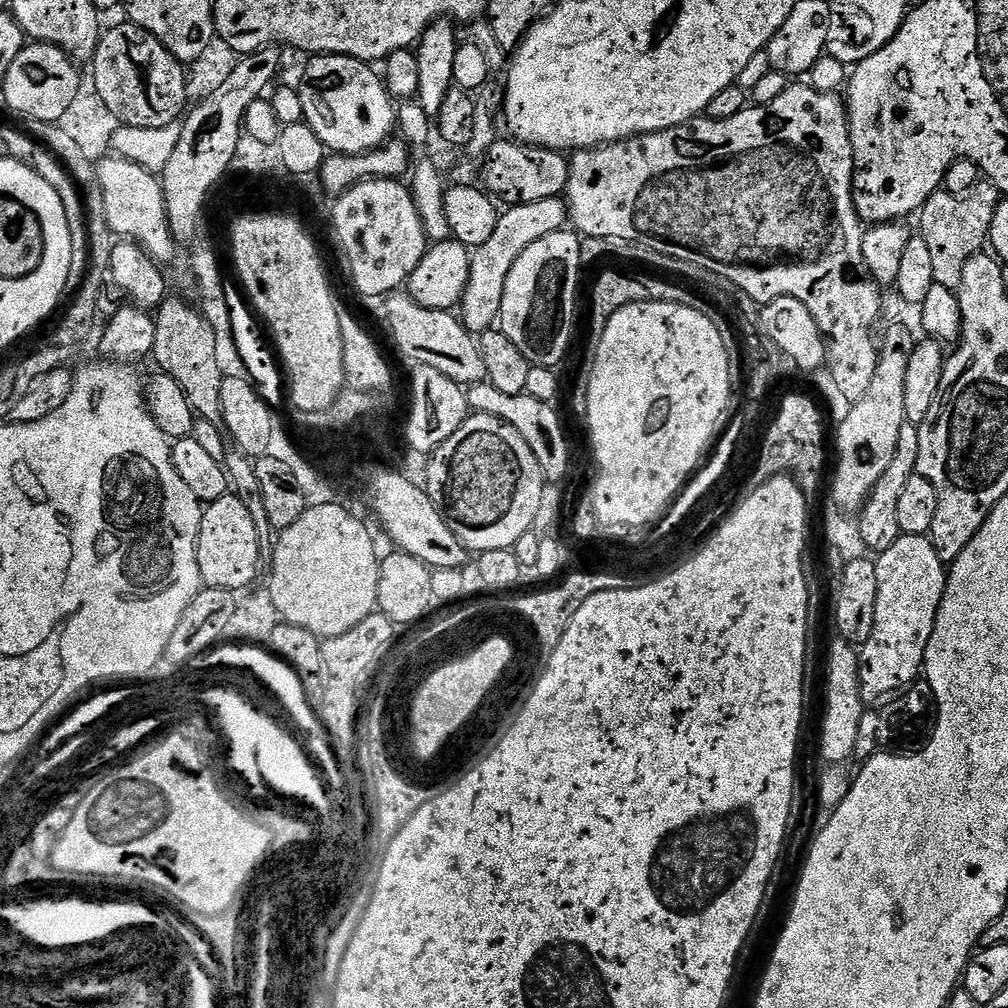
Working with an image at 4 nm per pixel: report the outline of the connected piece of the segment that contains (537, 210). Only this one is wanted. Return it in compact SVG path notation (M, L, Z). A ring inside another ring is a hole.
M563 197L511 205L507 210L501 213L498 226L487 242L473 253L471 277L462 301L462 319L473 334L483 334L497 323L506 278L526 247L548 234L563 231L570 220L568 204Z

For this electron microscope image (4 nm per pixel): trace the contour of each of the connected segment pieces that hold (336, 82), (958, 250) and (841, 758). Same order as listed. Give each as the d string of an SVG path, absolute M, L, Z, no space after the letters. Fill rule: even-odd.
M316 54L308 64L308 85L302 88L304 98L304 120L318 134L325 149L332 154L357 156L360 152L373 152L389 143L388 136L397 131L397 105L390 95L385 81L375 72L371 63L355 60L349 56L326 56Z
M979 182L964 195L937 190L925 202L918 213L918 232L930 250L930 263L934 266L937 285L951 290L959 289L966 262L970 262L970 258L983 249L980 247L989 243L988 232L994 219L995 208L1001 199L1001 193L991 182Z
M836 639L830 650L828 682L826 684L826 712L820 734L820 754L832 766L844 763L855 755L861 720L866 711L859 687L859 651L847 640Z

